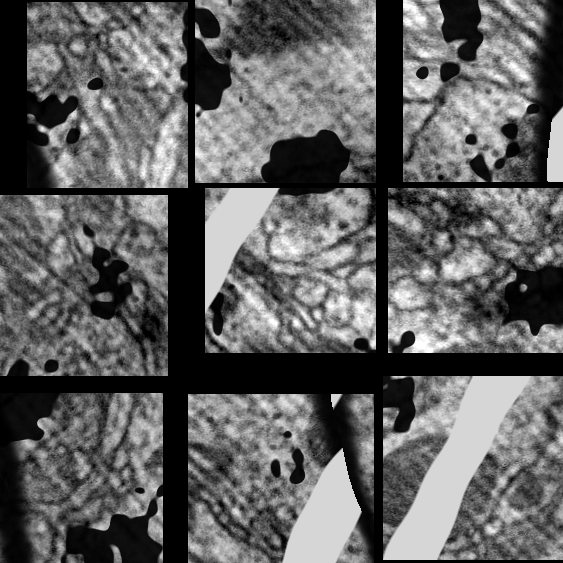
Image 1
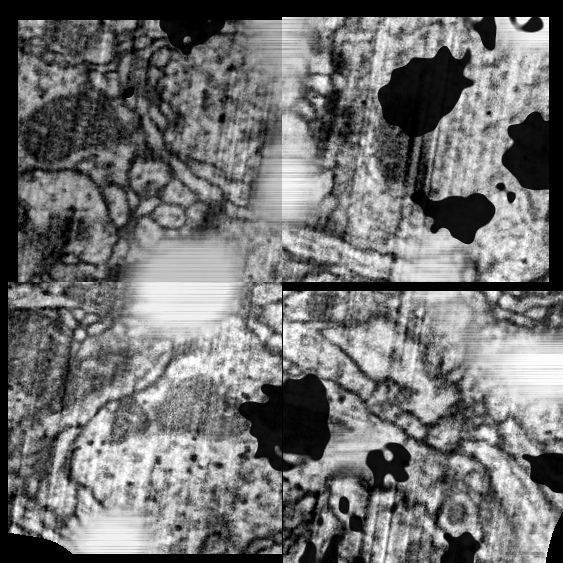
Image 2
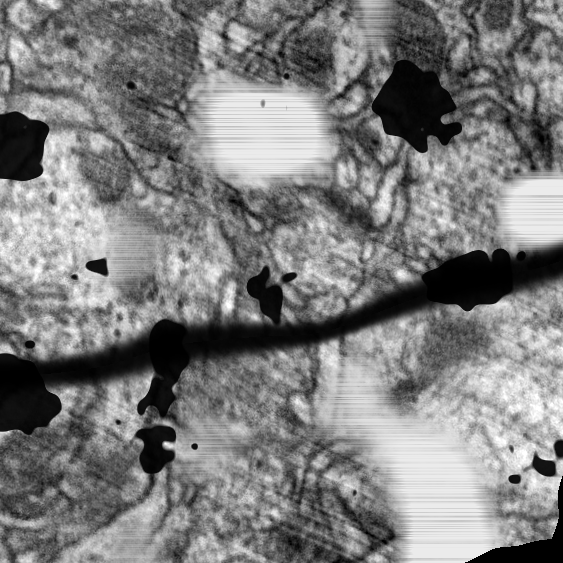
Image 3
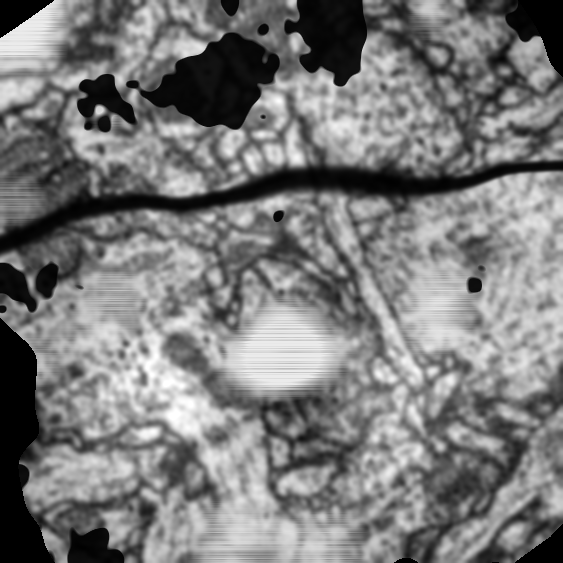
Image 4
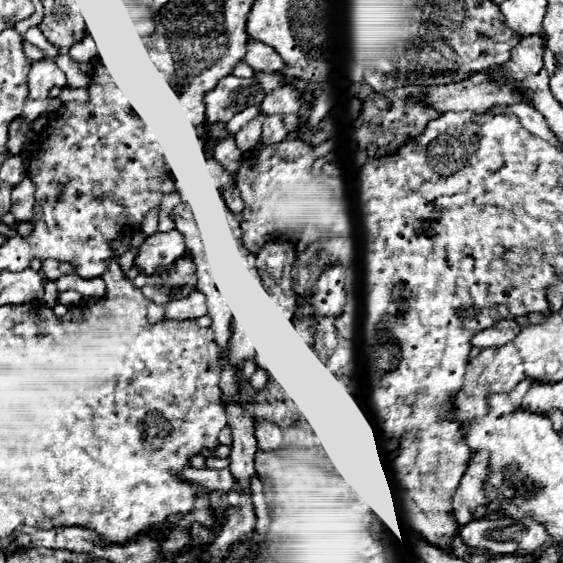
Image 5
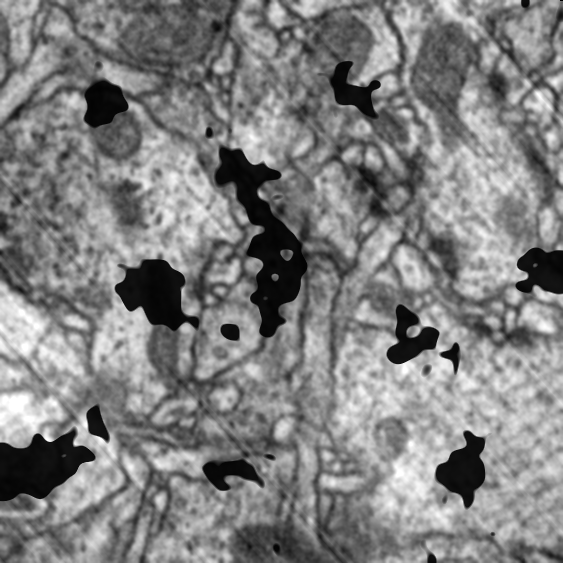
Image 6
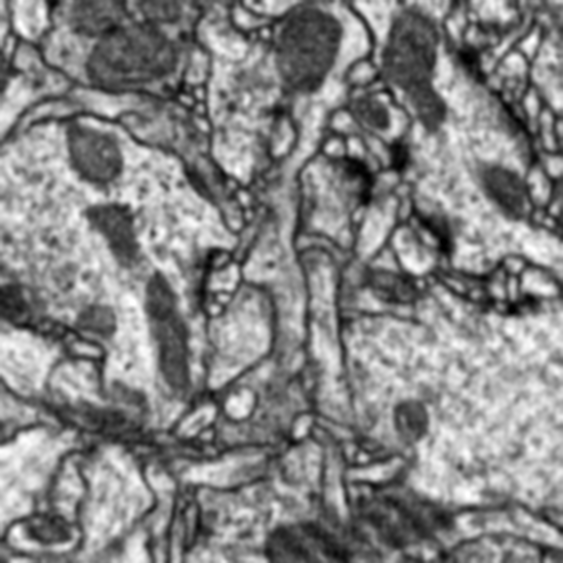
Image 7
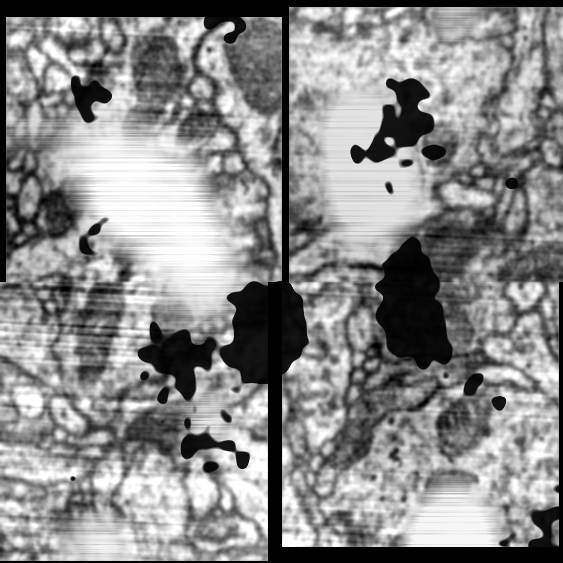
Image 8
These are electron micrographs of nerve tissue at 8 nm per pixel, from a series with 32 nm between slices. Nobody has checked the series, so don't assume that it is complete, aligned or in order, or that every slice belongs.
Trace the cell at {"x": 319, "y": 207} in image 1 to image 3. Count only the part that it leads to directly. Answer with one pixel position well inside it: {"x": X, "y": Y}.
{"x": 321, "y": 60}

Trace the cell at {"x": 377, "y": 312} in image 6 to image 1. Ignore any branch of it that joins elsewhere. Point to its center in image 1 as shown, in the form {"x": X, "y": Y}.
{"x": 408, "y": 294}

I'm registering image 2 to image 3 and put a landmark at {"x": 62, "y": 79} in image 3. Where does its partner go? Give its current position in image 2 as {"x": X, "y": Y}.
{"x": 37, "y": 446}

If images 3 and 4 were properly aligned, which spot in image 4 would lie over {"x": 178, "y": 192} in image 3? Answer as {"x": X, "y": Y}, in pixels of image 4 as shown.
{"x": 131, "y": 235}

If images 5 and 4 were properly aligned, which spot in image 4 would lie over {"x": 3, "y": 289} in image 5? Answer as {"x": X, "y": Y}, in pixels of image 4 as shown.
{"x": 516, "y": 146}

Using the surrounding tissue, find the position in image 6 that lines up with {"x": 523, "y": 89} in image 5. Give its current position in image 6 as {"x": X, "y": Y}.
{"x": 57, "y": 59}

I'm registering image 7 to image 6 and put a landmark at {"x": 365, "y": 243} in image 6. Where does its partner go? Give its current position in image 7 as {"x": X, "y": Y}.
{"x": 359, "y": 232}

